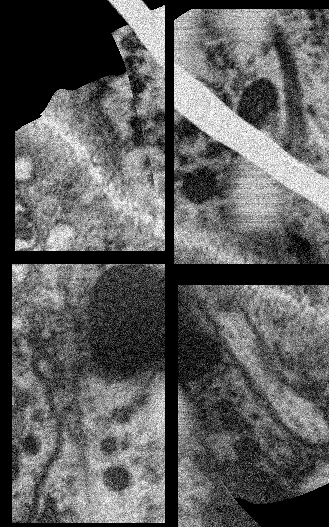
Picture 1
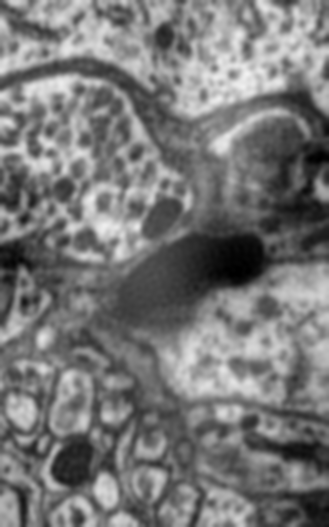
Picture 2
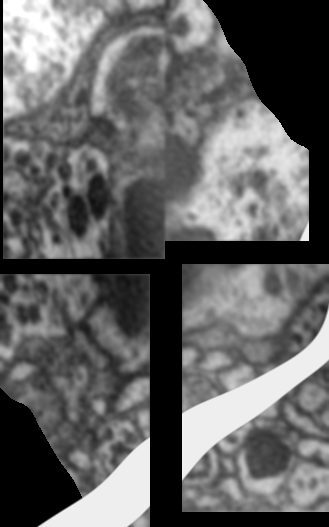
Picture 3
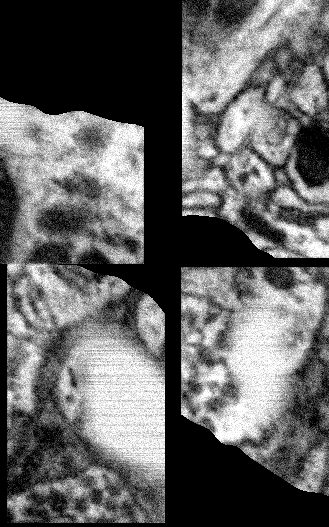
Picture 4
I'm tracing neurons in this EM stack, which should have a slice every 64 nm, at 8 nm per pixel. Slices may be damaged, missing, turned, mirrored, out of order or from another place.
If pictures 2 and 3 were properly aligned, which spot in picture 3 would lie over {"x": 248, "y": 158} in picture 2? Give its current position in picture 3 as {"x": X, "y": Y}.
{"x": 125, "y": 96}

